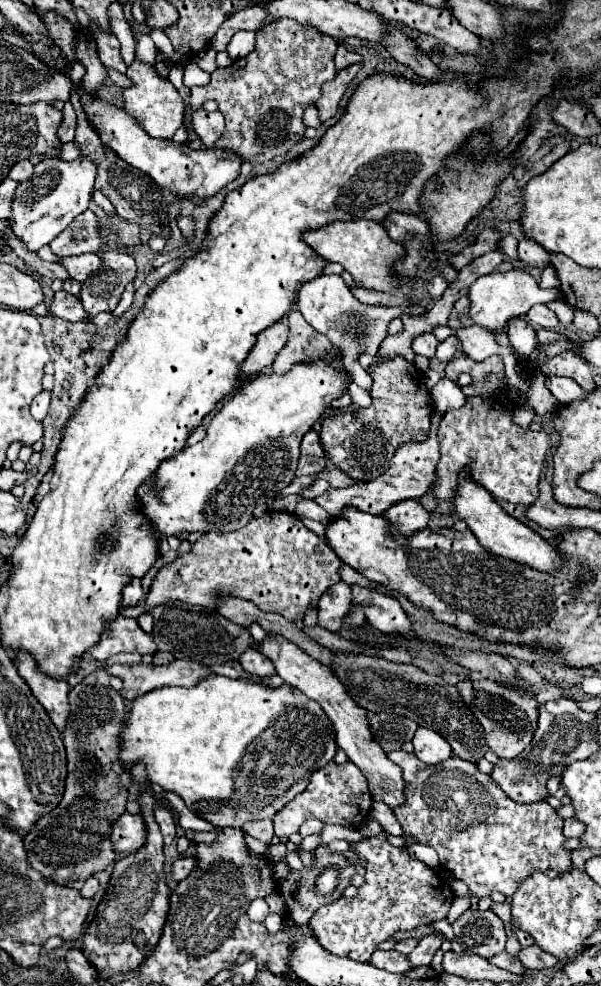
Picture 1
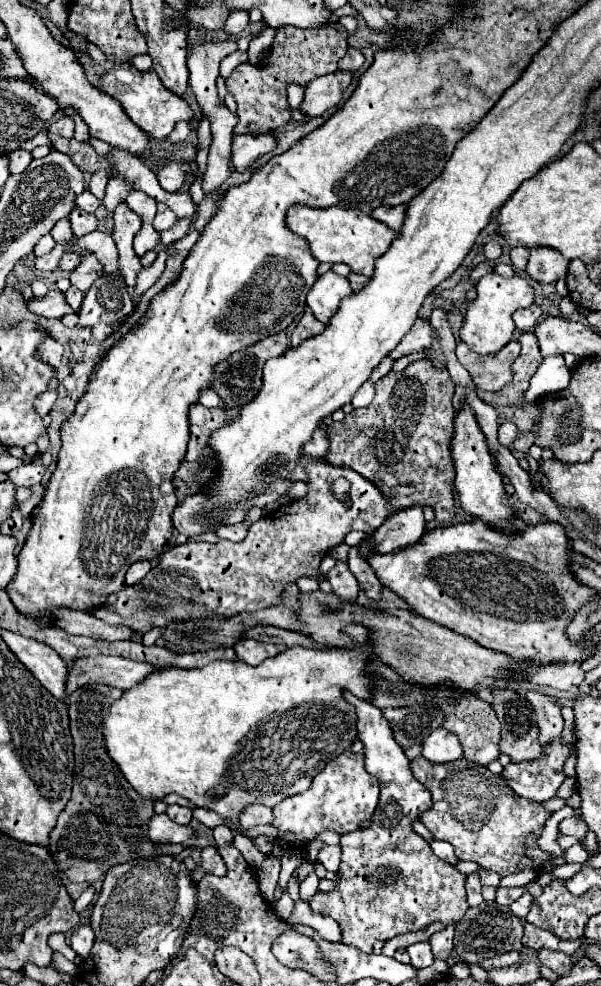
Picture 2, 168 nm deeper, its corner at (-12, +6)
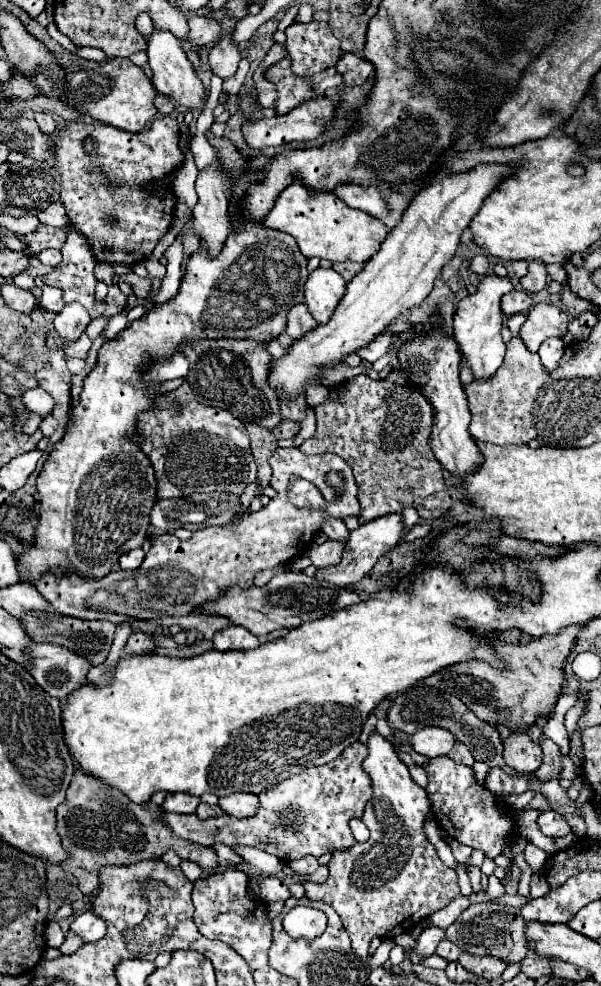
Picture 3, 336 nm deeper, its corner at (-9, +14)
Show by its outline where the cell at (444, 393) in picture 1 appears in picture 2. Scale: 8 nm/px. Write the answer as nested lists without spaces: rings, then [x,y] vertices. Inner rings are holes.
[[[549,356],[541,362],[535,376],[531,378],[531,386],[523,394],[523,398],[525,398],[523,402],[529,404],[543,394],[559,392],[561,388],[569,386],[569,380],[571,380],[571,370],[565,366],[563,356]]]

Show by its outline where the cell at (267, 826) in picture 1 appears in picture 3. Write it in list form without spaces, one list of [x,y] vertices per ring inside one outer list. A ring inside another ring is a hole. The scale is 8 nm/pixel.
[[[230,794],[220,798],[220,808],[234,818],[248,818],[254,816],[258,810],[258,796],[256,794]]]

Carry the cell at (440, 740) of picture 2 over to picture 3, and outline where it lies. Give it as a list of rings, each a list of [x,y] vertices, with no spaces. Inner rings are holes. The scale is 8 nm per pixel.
[[[430,726],[414,732],[414,736],[410,736],[410,744],[418,754],[436,758],[446,756],[450,752],[450,748],[454,746],[454,736],[444,728]]]

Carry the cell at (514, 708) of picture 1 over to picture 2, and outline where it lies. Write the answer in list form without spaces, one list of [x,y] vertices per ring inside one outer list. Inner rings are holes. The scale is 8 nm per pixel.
[[[495,688],[491,706],[501,722],[501,752],[513,762],[539,758],[539,726],[537,720],[533,720],[531,704],[515,690]]]

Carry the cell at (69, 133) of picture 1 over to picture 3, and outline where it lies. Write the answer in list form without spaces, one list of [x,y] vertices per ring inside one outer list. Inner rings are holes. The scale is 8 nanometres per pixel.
[[[36,112],[36,114],[34,114],[34,120],[36,120],[40,132],[44,132],[44,134],[54,134],[56,122],[54,122],[52,116],[48,116],[48,114],[44,114],[44,112]]]

